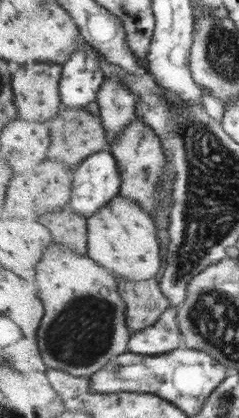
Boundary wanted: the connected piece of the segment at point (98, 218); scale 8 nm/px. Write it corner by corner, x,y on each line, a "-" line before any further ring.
123,195
116,196
113,202
88,217
87,256
112,270
120,279
144,281
158,278
165,267
164,248
160,244
158,231
154,218
140,202

